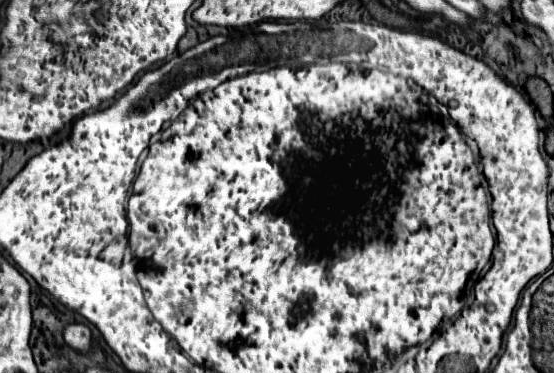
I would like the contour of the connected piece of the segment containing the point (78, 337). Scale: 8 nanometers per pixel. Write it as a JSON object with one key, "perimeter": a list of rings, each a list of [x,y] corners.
{"perimeter":[[[69,324],[63,330],[65,342],[75,350],[89,350],[91,346],[91,330],[85,324]]]}

